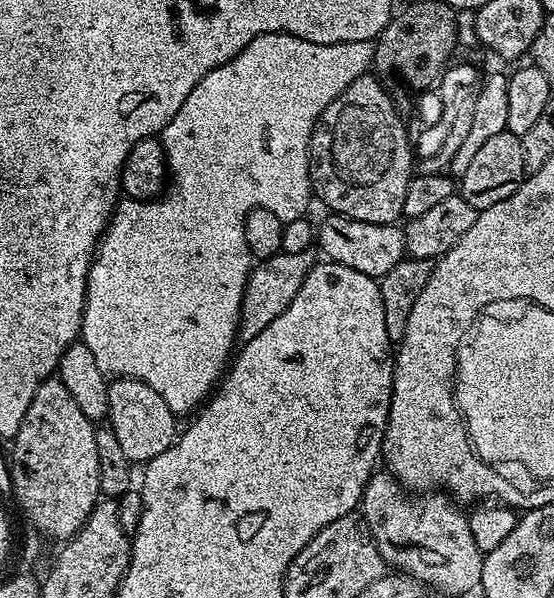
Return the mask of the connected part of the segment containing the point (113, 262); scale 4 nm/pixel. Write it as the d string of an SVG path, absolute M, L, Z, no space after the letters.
M269 32L252 38L252 42L248 42L248 46L244 50L240 50L240 54L236 54L236 58L224 62L224 66L216 66L216 70L204 74L204 78L200 78L200 82L196 82L192 94L188 94L188 98L184 98L184 106L180 106L180 110L176 110L176 118L172 118L172 122L168 122L168 126L160 133L162 149L166 151L168 180L172 187L161 198L152 200L119 199L114 213L110 216L110 223L107 224L94 253L94 260L90 263L90 273L86 275L86 301L82 311L80 340L81 343L88 346L88 350L92 350L92 354L96 357L96 366L100 366L100 370L105 372L107 377L130 376L134 380L152 386L152 390L156 390L156 394L160 394L160 398L164 398L164 402L168 402L168 406L176 414L190 411L193 413L215 391L216 385L227 371L228 361L236 348L238 319L242 309L244 290L252 267L248 242L244 238L244 222L254 208L272 210L284 222L300 220L307 215L306 207L309 206L310 200L312 201L310 139L314 133L314 123L349 84L356 78L367 75L369 68L366 67L371 67L373 64L374 44L369 40L317 44L316 42L308 42L304 38L296 38L292 34Z

